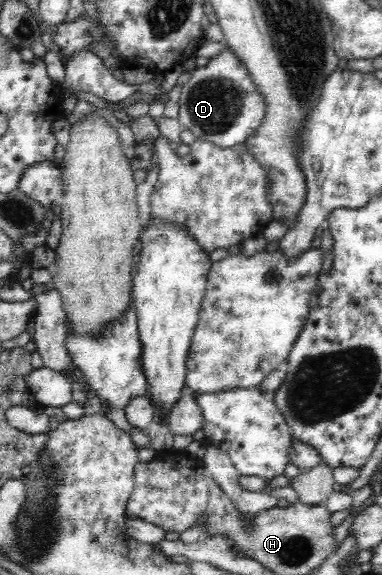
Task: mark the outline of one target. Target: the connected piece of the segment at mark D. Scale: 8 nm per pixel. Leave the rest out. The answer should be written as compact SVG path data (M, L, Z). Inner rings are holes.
M229 46L221 54L212 57L207 65L202 68L196 68L193 71L189 82L182 86L178 104L180 108L178 120L181 129L189 129L197 140L210 141L215 146L226 148L243 145L247 137L251 136L255 129L259 128L266 116L265 96L254 85L249 70Z

